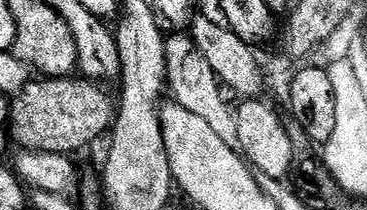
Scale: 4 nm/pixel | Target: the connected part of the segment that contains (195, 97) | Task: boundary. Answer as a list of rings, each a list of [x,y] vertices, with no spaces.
[[[173,33],[166,38],[165,70],[167,91],[172,102],[183,105],[183,109],[187,109],[190,113],[196,113],[200,119],[207,121],[207,125],[211,125],[213,132],[222,141],[227,141],[227,145],[236,148],[239,129],[234,108],[232,106],[229,108],[229,103],[225,100],[226,92],[223,90],[223,84],[218,79],[215,69],[211,69],[207,57],[203,57],[203,53],[188,34]]]

